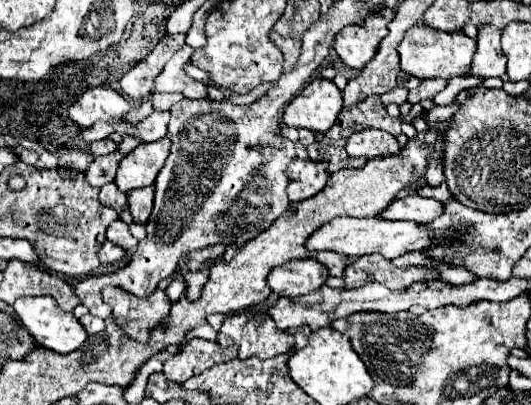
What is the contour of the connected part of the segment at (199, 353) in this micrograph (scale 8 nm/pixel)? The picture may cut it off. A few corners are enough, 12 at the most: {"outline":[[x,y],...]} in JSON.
{"outline":[[193,338],[165,362],[163,374],[185,382],[223,360],[223,348]]}

